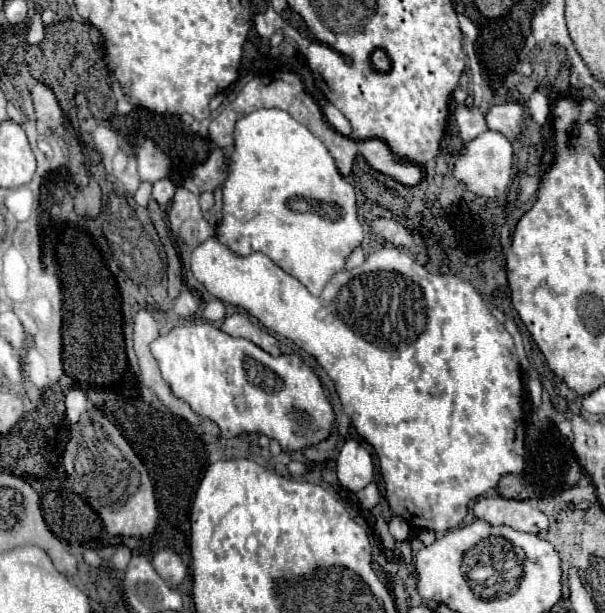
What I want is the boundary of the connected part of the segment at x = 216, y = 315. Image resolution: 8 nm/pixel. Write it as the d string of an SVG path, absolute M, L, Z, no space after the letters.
M218 299L212 300L206 304L203 315L211 322L219 322L226 315L226 305Z

